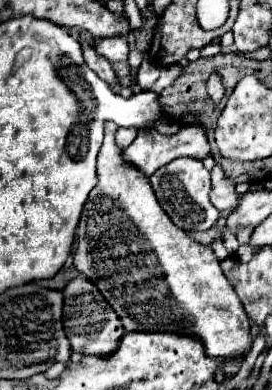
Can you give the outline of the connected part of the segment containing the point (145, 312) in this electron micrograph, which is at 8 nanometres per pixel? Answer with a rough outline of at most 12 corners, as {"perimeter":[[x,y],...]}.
{"perimeter":[[105,124],[75,268],[127,332],[253,344],[209,246]]}

